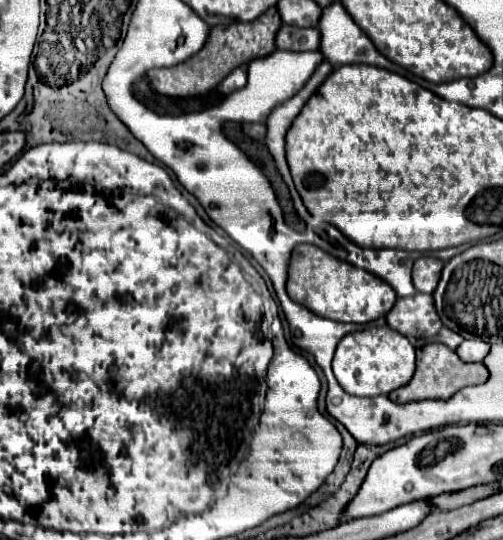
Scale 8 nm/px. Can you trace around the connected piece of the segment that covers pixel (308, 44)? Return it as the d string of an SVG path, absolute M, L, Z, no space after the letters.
M283 25L277 33L277 49L285 51L317 51L321 45L319 29L301 29L295 25Z

